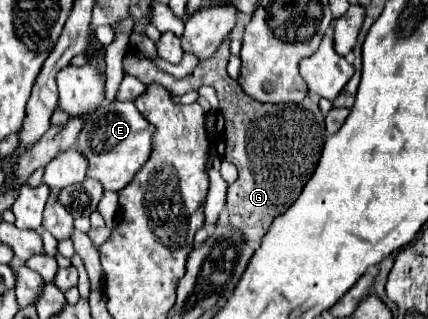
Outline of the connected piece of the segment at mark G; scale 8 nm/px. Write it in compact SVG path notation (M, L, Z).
M230 38L220 44L216 54L194 68L194 74L176 80L174 76L158 70L148 60L138 58L124 58L124 72L136 76L144 84L162 84L170 94L198 90L200 86L212 86L216 90L220 108L216 120L218 142L216 150L222 160L232 162L238 168L238 180L228 186L228 210L230 210L230 224L232 228L240 230L248 242L260 242L268 232L272 220L284 214L300 196L302 188L310 180L320 160L326 130L334 134L344 124L348 110L346 108L332 108L326 116L324 128L324 114L320 112L318 104L308 96L300 104L260 104L254 98L246 96L236 80L226 74L228 64L228 50Z

